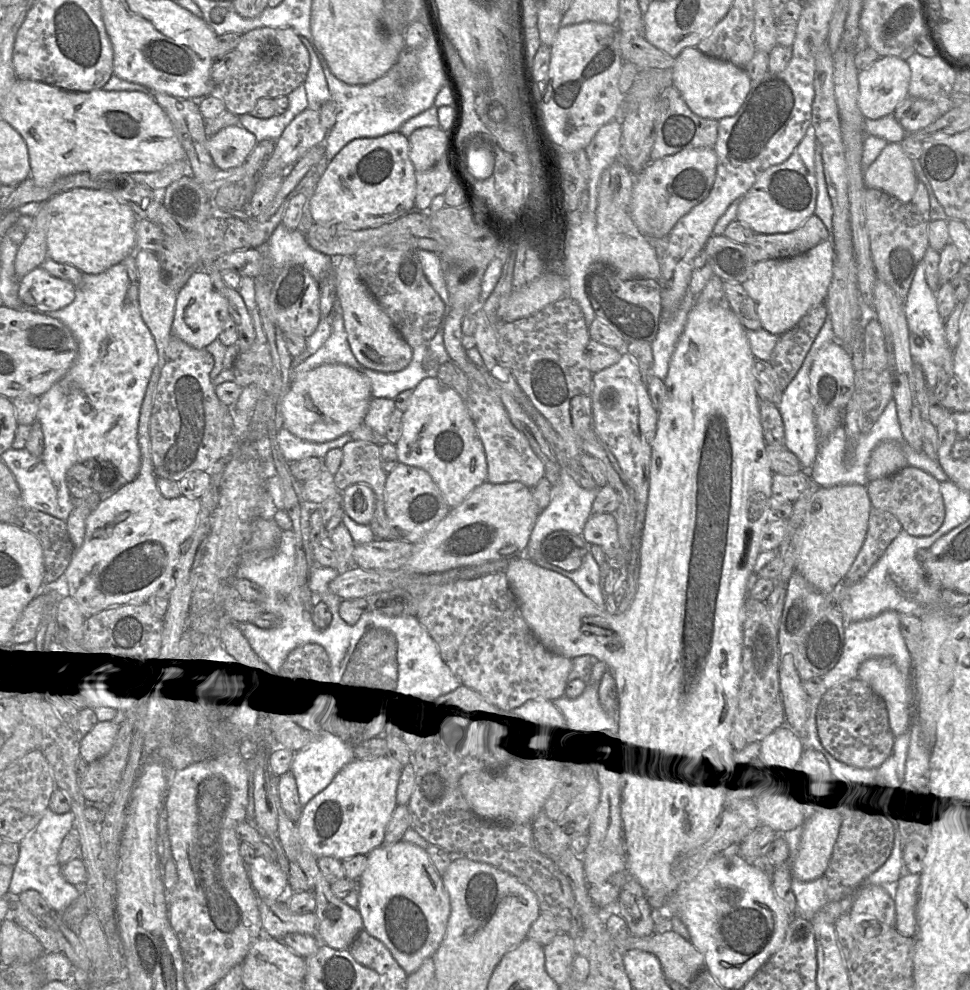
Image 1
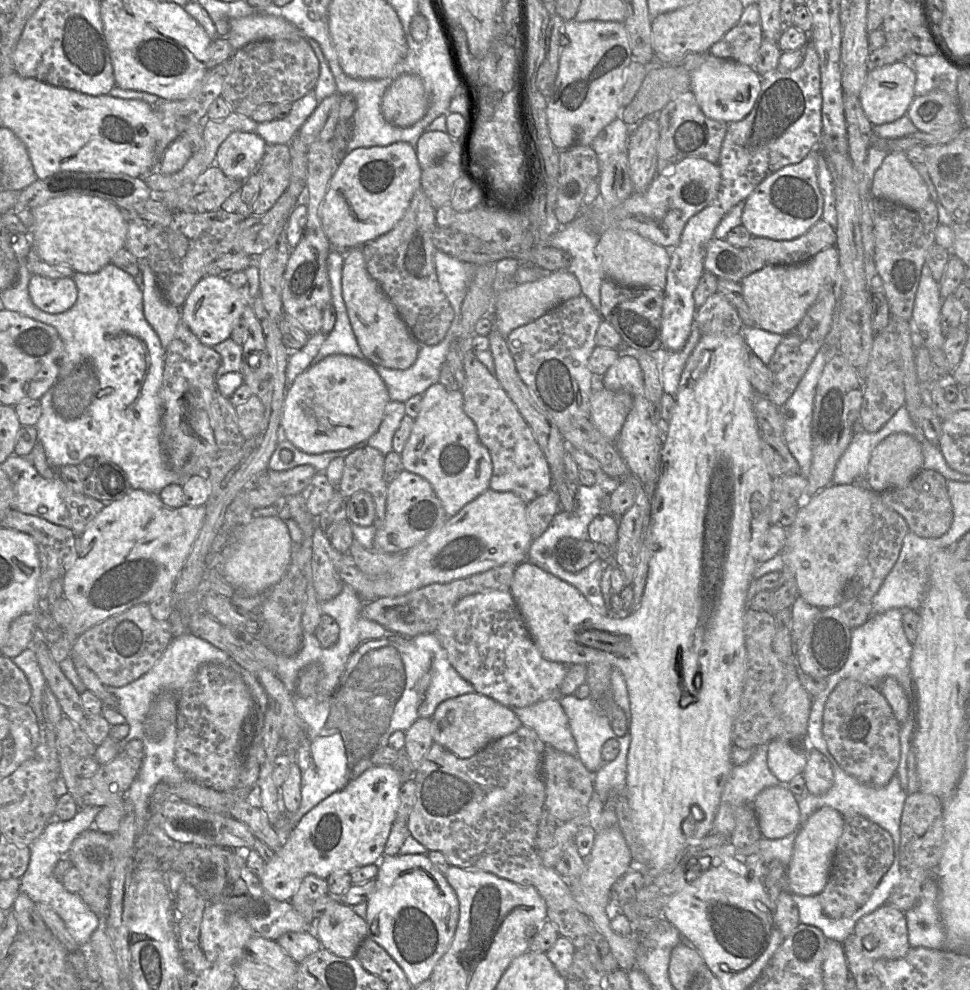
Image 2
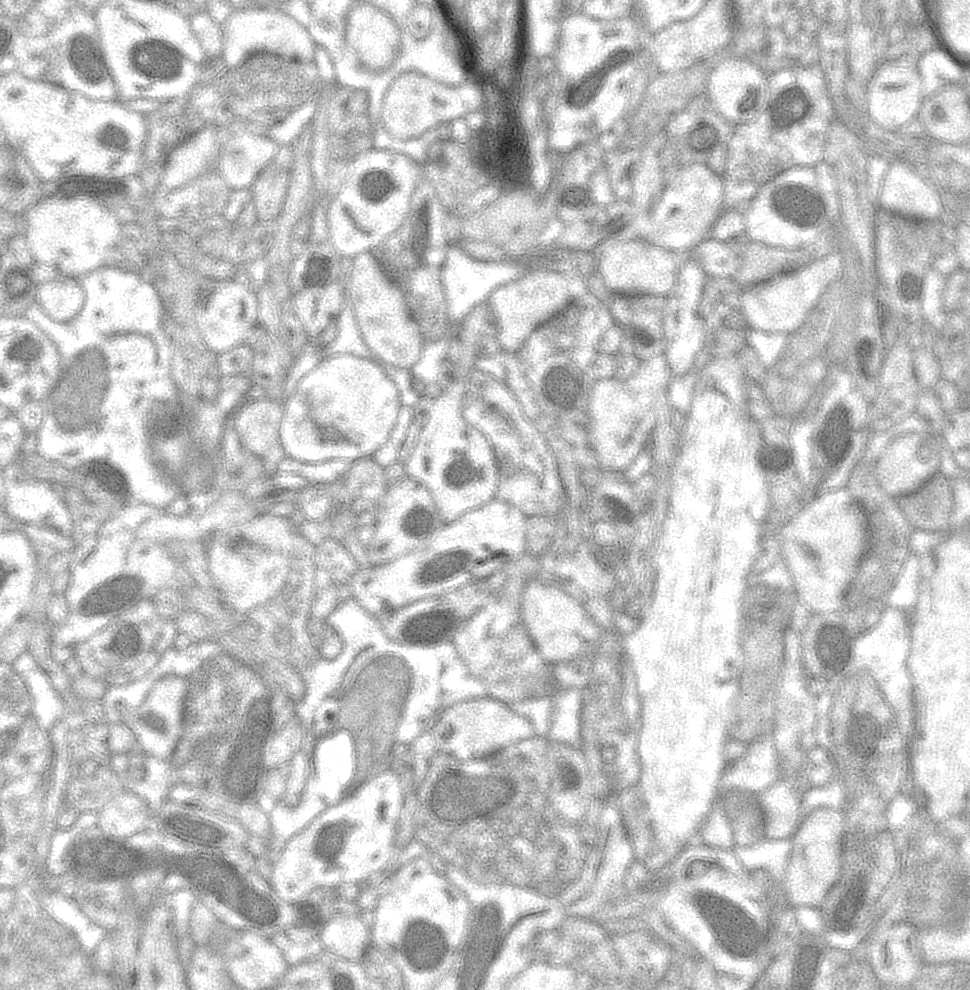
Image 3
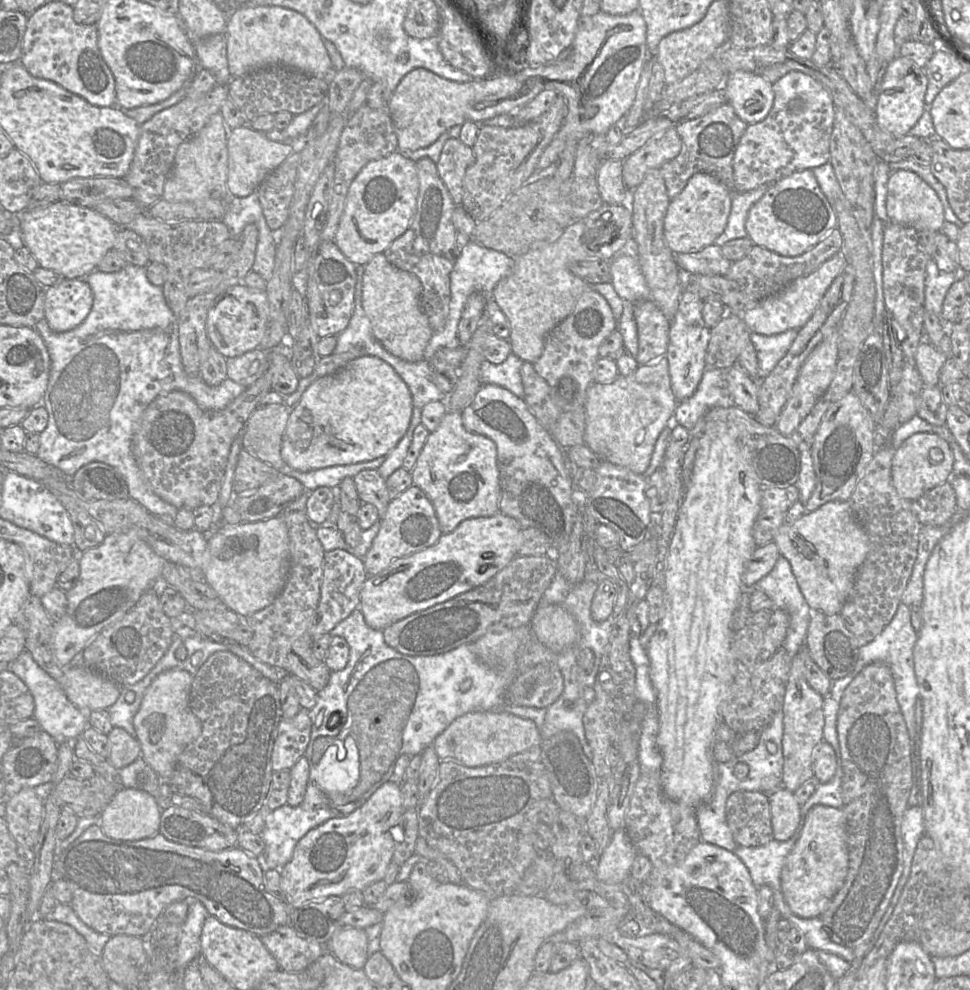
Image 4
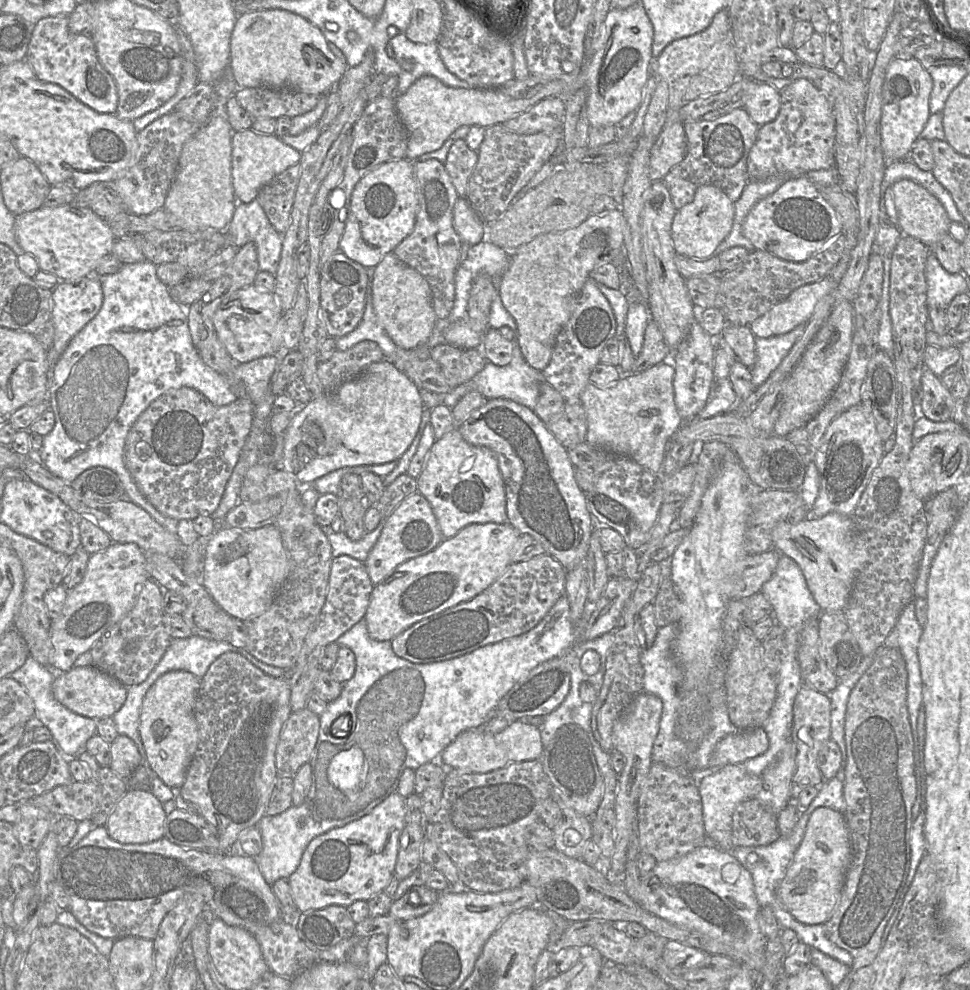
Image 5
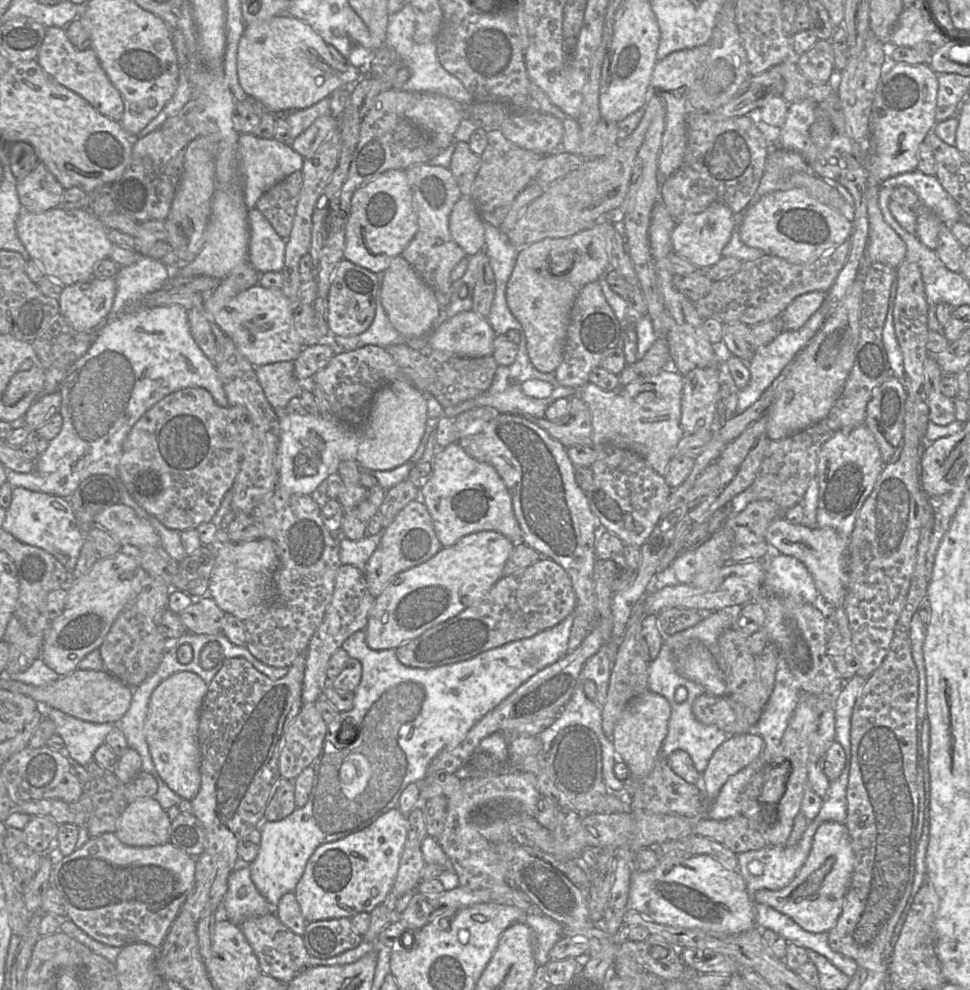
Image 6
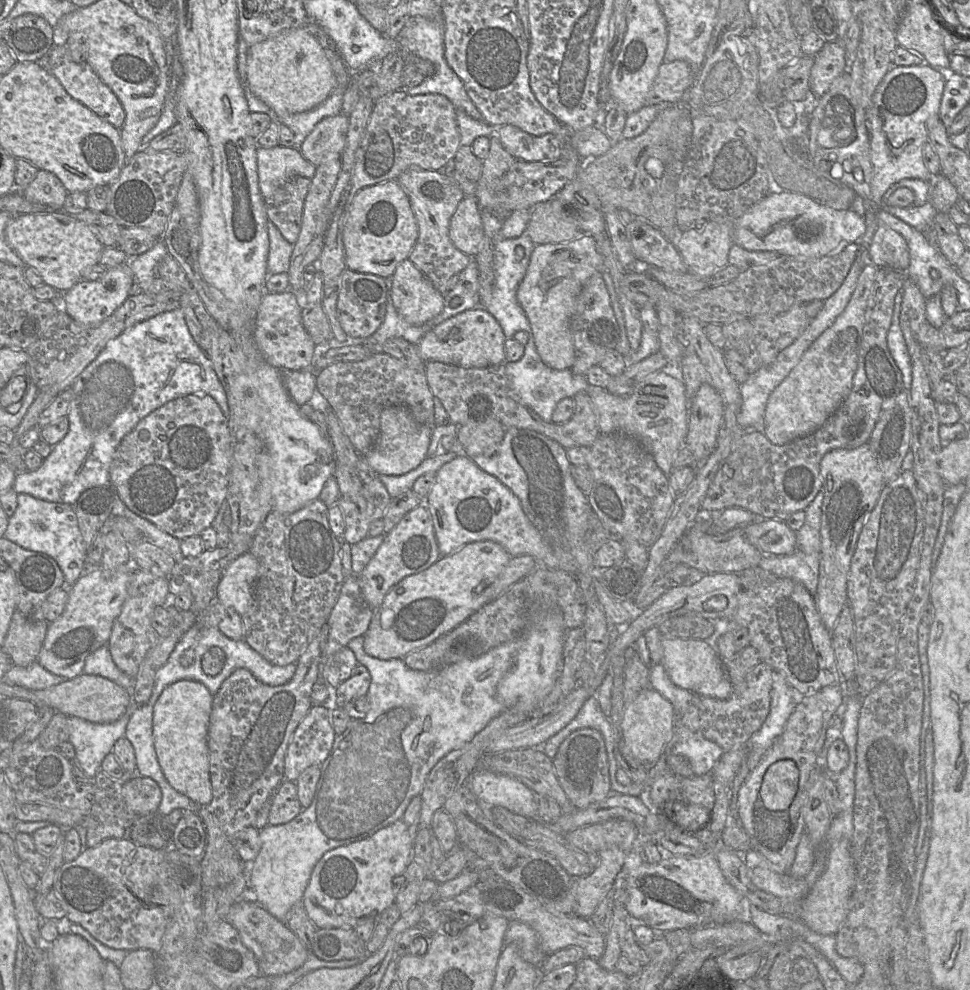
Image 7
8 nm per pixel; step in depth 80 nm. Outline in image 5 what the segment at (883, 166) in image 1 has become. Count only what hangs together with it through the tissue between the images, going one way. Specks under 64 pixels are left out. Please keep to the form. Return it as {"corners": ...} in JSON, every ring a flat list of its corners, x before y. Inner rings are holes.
{"corners":[[901,179,891,187,898,212,896,225,931,249,948,233,951,221,940,201,924,187,909,179]]}

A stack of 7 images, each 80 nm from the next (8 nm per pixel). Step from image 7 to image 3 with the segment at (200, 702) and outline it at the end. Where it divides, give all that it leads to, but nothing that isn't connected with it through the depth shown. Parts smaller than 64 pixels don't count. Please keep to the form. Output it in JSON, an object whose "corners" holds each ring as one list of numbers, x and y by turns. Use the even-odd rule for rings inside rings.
{"corners":[[167,676,160,679,150,690,140,707,128,710,117,704,122,720,133,731,140,751,153,757,170,760,183,730,184,702,187,692,187,679]]}

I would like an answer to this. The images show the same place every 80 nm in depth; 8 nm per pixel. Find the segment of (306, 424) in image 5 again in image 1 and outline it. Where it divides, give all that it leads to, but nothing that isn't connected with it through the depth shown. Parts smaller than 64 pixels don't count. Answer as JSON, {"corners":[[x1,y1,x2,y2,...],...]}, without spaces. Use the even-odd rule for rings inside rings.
{"corners":[[322,364,296,377,282,402,283,427,296,437,323,443,349,434,364,423,372,400,370,379,342,364]]}

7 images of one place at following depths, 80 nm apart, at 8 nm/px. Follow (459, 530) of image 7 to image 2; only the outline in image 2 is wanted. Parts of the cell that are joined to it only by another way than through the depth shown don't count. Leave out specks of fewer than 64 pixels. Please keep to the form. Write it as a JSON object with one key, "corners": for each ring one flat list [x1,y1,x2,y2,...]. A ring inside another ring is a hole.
{"corners":[[440,382,423,394,421,409,400,456,404,469,431,484,447,517,490,488,491,455,480,441,475,423,464,411,462,392,448,389]]}

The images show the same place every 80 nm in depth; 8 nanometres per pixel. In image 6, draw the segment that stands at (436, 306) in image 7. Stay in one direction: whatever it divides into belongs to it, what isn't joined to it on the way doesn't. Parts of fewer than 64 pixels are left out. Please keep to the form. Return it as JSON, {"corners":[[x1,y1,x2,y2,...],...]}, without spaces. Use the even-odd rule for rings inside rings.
{"corners":[[401,255,394,257,384,271,379,295,392,325,408,338,428,336,435,320,440,315,439,304,433,289]]}

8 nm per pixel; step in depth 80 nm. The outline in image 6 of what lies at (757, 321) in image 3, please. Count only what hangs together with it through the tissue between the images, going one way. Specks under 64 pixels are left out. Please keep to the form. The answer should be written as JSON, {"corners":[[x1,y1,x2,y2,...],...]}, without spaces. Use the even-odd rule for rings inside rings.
{"corners":[[813,291,797,296,778,316,781,328,791,331,801,327,823,304,825,295,822,291]]}

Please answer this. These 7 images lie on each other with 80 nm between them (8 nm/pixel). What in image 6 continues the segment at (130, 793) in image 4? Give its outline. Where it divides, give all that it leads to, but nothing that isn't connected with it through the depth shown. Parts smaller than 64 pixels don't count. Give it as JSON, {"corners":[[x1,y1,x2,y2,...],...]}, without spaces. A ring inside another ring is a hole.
{"corners":[[141,797,128,803,114,834,126,845,153,847,171,843,170,826,171,821,159,802]]}

